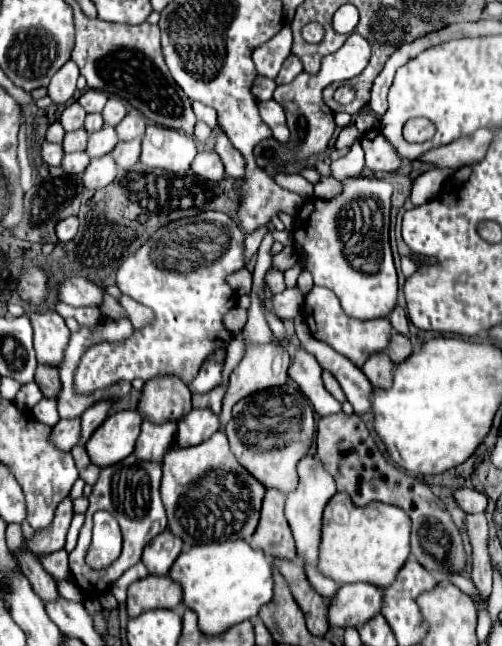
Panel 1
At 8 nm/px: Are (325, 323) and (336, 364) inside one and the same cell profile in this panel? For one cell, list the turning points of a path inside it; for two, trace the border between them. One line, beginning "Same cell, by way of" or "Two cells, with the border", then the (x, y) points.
Two cells, with the border (301, 315), (306, 319), (314, 339), (328, 344), (334, 351), (341, 353), (350, 361), (353, 361), (356, 367), (361, 368)

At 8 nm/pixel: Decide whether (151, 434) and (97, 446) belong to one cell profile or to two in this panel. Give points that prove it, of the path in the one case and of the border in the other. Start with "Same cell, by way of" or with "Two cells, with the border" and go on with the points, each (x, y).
Two cells, with the border (133, 454), (136, 446), (136, 441), (140, 436), (143, 420)

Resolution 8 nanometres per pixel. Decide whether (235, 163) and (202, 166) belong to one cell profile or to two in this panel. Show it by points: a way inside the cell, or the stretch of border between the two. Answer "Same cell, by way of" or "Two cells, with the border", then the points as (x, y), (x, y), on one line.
Two cells, with the border (215, 150), (215, 152), (218, 153), (218, 155), (222, 158), (227, 176)

